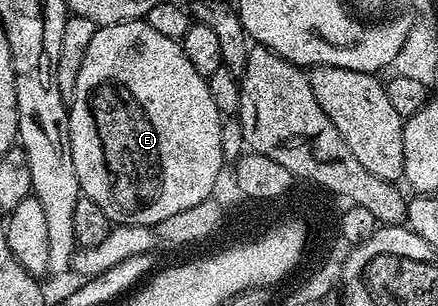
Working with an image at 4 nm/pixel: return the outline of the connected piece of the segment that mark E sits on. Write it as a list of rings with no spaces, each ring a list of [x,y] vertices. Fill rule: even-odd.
[[[145,19],[140,21],[124,21],[120,25],[108,25],[100,27],[96,34],[92,37],[92,42],[88,44],[88,53],[84,53],[84,65],[80,65],[80,77],[76,77],[76,89],[74,90],[73,99],[69,100],[68,110],[70,113],[70,144],[72,145],[72,165],[76,165],[76,177],[81,194],[87,199],[96,201],[96,205],[100,205],[100,209],[104,209],[104,213],[110,218],[111,224],[125,225],[140,225],[141,227],[154,227],[157,224],[164,222],[168,217],[176,217],[176,213],[184,213],[184,209],[192,209],[196,205],[203,203],[205,199],[211,198],[215,194],[214,182],[218,179],[218,174],[222,171],[224,160],[222,150],[220,149],[220,129],[224,116],[218,112],[216,105],[212,102],[212,93],[208,93],[208,85],[206,84],[207,76],[196,73],[196,68],[192,65],[192,61],[188,61],[188,57],[184,57],[184,49],[181,42],[172,37],[163,37],[161,33],[156,33],[156,29],[152,29],[152,25],[148,25]]]

